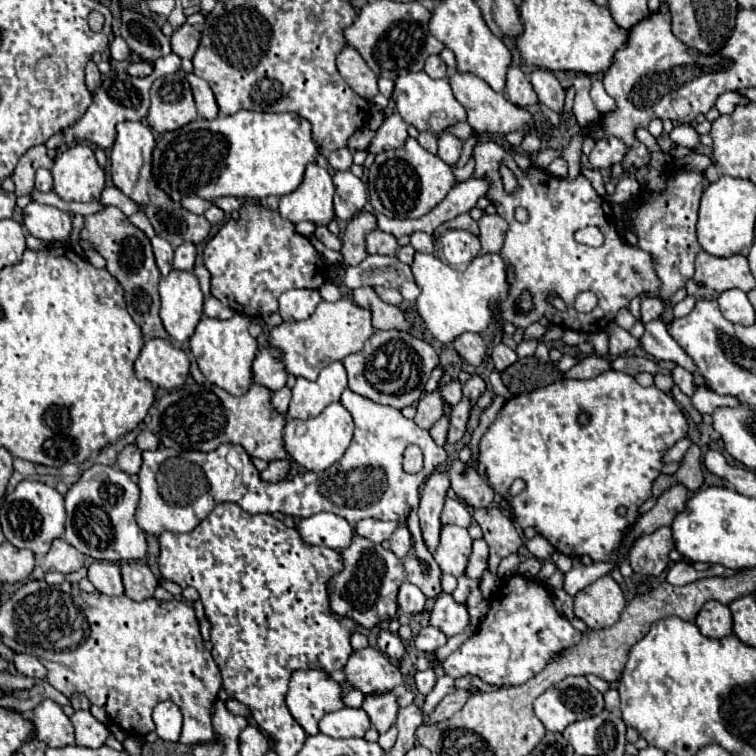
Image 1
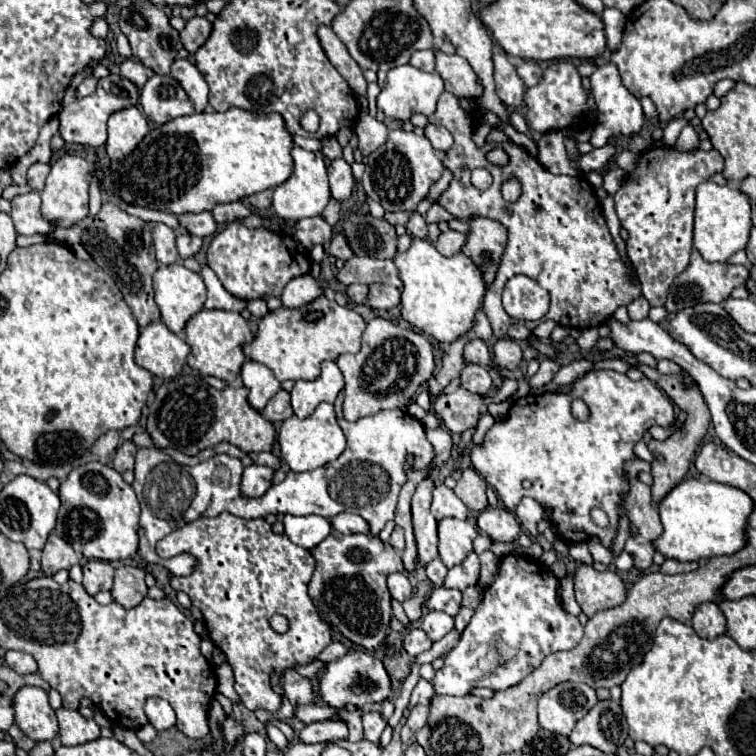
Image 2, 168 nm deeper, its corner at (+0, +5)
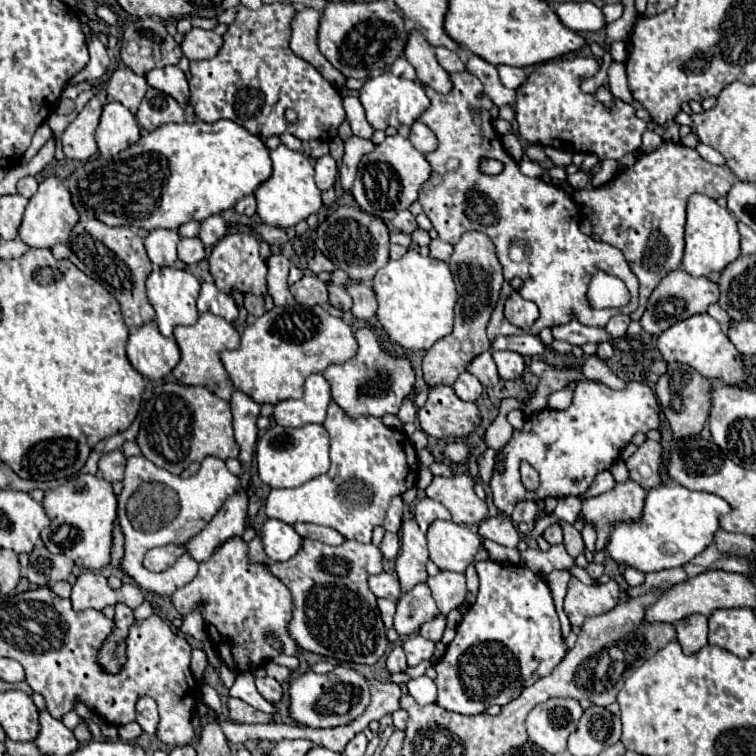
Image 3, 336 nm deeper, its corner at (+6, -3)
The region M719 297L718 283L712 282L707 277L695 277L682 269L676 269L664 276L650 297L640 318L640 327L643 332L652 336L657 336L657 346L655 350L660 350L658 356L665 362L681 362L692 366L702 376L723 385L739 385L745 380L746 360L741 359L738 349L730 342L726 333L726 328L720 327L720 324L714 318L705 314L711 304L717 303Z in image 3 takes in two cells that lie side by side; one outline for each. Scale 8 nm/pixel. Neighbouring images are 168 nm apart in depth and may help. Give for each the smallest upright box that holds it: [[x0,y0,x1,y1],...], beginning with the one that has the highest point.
[[640,269,719,337],[655,314,746,385]]

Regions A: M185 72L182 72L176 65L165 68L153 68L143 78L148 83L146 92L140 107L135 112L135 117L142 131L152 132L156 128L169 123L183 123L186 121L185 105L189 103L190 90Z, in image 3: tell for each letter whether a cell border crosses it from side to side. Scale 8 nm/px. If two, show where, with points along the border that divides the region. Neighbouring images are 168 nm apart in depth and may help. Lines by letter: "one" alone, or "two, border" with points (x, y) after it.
A: two, border (149, 87), (151, 86), (171, 95), (184, 107)

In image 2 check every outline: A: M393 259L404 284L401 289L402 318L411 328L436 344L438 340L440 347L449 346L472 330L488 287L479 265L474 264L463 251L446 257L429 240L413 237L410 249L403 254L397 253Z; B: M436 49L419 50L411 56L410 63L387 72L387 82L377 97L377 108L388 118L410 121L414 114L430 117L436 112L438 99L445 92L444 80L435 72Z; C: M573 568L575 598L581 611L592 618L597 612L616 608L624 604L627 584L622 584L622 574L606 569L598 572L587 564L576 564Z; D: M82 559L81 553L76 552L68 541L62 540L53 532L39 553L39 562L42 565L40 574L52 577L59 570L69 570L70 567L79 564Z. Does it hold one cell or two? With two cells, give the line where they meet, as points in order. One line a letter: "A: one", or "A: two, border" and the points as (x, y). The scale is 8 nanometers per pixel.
A: one
B: two, border (408, 63), (424, 71), (434, 72)
C: one
D: one

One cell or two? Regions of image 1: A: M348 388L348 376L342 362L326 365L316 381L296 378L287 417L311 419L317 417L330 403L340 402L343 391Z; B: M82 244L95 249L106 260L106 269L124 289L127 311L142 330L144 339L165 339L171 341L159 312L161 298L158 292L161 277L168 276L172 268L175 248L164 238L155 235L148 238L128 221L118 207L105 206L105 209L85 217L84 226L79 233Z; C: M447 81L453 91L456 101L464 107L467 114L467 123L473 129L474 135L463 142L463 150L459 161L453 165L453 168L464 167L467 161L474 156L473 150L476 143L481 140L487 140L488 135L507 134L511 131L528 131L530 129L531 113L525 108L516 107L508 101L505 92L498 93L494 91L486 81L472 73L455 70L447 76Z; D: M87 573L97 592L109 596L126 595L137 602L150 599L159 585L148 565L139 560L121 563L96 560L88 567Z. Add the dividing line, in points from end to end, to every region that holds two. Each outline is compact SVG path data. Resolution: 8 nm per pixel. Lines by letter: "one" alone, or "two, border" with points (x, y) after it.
A: one
B: two, border (151, 239), (150, 246), (155, 264), (161, 276)
C: one
D: two, border (119, 563), (121, 579), (124, 594)

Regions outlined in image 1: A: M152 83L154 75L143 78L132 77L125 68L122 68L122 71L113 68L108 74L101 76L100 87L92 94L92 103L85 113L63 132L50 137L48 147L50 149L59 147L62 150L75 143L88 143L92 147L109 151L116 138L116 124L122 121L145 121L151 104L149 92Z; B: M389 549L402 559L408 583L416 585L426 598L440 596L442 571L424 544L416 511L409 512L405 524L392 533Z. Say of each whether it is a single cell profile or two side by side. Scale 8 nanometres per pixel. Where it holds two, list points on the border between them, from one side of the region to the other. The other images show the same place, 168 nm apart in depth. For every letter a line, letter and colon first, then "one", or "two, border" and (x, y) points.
A: one
B: two, border (404, 524), (411, 536), (411, 546), (402, 559)

